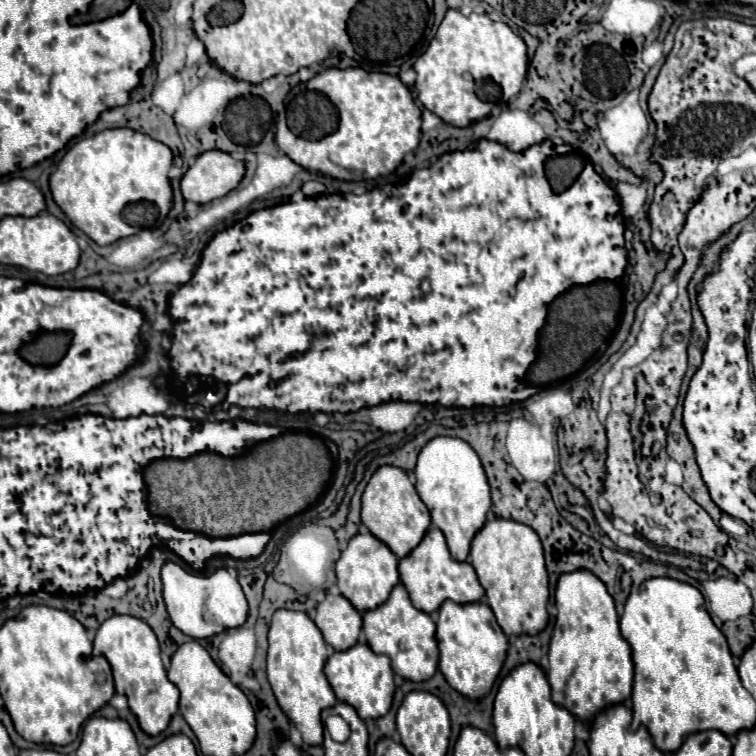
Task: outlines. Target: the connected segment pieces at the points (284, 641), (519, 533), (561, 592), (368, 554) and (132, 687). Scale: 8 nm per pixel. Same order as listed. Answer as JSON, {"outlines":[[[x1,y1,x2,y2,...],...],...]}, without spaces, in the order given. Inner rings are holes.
{"outlines":[[[280,609,272,617,270,633,268,633,268,681,272,691,282,707,282,711,292,719,302,733,302,739,310,745,322,743,322,709,332,707,336,703,336,695,332,687,328,687,328,679,324,675,324,663,330,655,328,645,316,627,316,623,304,611]],[[494,517,474,535,468,559,478,573,480,585,486,589,486,603,506,635,534,635,546,627,546,603,550,597,548,573,544,567,540,537,532,527,512,519]],[[572,571,560,575,554,603,558,609,550,641,548,681,552,699,582,721,590,721,598,711,624,703,632,693,634,663,628,641,620,635,618,613,612,595,592,571]],[[356,533,336,563,336,577,340,593,358,609,368,611,388,599,392,587,398,583,398,557,372,533]],[[114,615,106,619,94,637,94,655,104,655,112,665,112,675,116,683,116,693,128,695,128,705,140,721,140,727,158,735,168,727,170,717,178,711,178,689,168,681,162,659,160,645,150,629,150,625,132,615]]]}

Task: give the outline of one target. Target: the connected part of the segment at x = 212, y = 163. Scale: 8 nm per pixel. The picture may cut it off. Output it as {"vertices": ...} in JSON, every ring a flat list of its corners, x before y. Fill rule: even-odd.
{"vertices":[[206,151,196,157,194,165,180,179,180,191,186,201,208,203,232,191,244,175,244,163,224,151]]}

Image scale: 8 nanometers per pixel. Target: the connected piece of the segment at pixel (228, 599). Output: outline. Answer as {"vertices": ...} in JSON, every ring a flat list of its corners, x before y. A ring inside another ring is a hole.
{"vertices":[[166,561,162,565,162,597,174,627,194,639,206,639,226,629,240,627,248,615,248,603,236,577,226,569,216,569,210,575,188,573,180,565]]}

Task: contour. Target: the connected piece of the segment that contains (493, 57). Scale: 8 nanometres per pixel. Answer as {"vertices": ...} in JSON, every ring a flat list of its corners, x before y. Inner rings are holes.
{"vertices":[[450,9,426,53,414,63,418,101,444,123,468,127,512,99,522,89,526,69,526,43,506,23,496,23,488,15,462,15]]}

